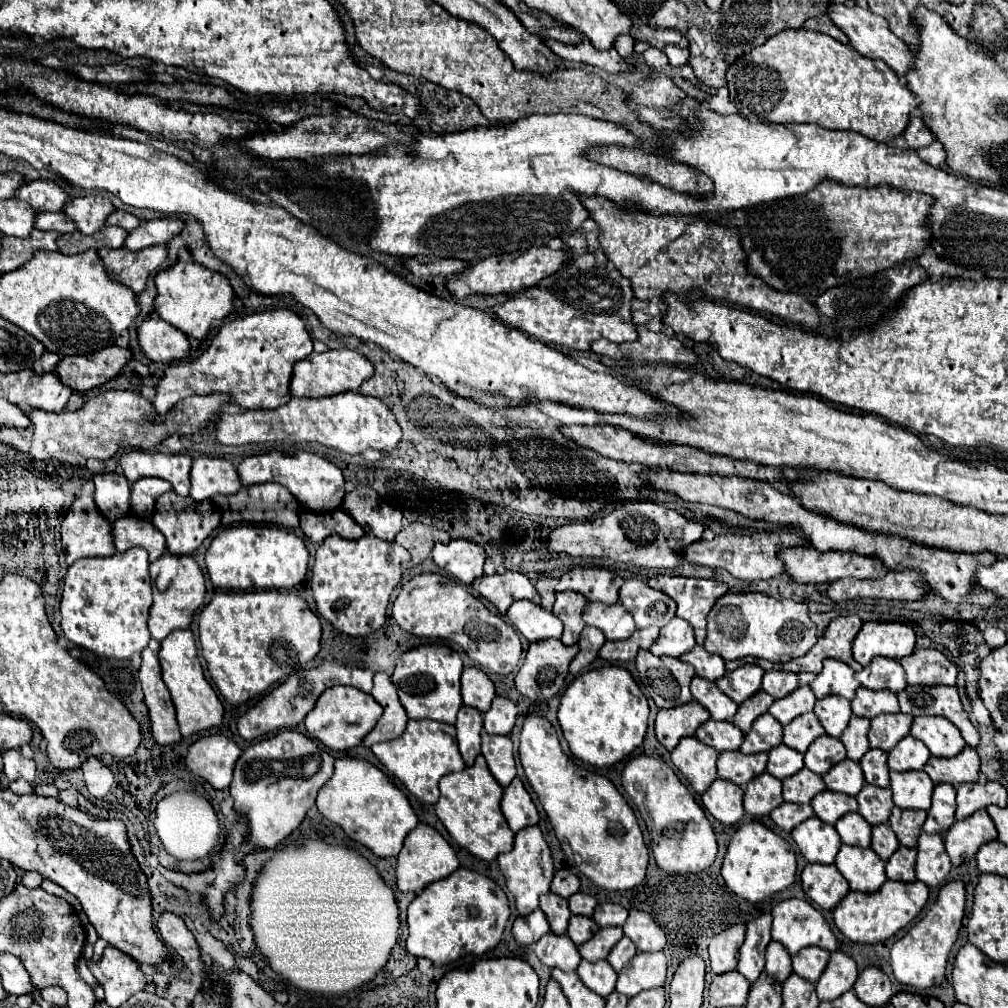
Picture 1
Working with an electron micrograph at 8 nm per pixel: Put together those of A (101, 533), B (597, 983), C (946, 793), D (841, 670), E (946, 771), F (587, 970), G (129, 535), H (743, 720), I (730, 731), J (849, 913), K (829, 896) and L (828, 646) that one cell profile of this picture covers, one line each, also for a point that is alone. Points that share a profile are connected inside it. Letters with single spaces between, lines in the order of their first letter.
A
B F
C
D
E
G
H
I
J
K
L

